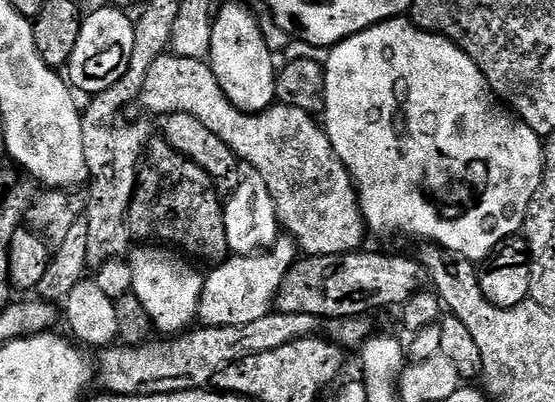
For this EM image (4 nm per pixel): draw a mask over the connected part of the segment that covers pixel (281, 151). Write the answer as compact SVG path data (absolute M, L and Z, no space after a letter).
M173 53L161 55L156 57L156 61L152 61L152 69L148 69L140 103L159 117L188 113L204 121L204 125L208 125L208 129L212 129L212 133L216 133L216 137L220 137L224 145L228 145L245 166L252 168L255 175L264 177L264 185L268 185L268 193L272 193L274 206L278 209L281 226L291 231L287 232L307 256L348 254L357 252L363 246L362 238L367 238L368 228L362 218L362 206L358 204L354 179L340 157L336 157L323 124L319 120L317 123L314 120L317 118L311 112L280 102L275 102L274 106L263 111L238 111L236 105L228 101L224 89L220 89L220 81L216 81L216 73L209 62Z

